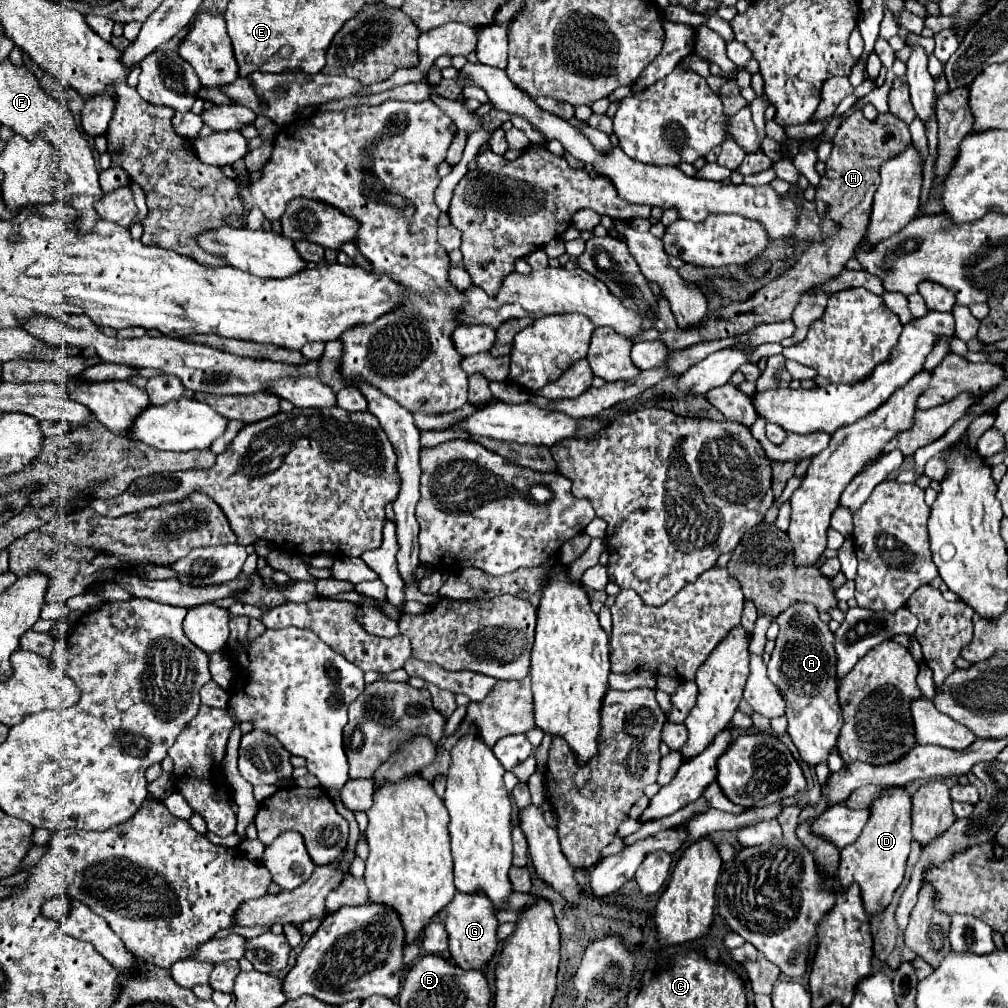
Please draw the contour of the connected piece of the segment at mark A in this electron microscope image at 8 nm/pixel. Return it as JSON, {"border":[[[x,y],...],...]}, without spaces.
{"border":[[[805,601],[793,603],[777,615],[775,621],[779,625],[779,635],[769,661],[769,679],[779,687],[787,701],[787,731],[799,749],[801,759],[809,765],[817,765],[827,761],[827,755],[837,745],[839,729],[843,727],[835,681],[835,637],[829,631],[829,625],[819,619],[817,607],[807,605]]]}

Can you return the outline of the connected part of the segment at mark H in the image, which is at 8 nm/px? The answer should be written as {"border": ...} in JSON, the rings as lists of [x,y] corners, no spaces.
{"border":[[[857,109],[853,115],[849,115],[843,125],[839,127],[835,139],[833,139],[833,149],[831,157],[827,159],[827,169],[825,175],[819,181],[817,187],[817,213],[821,217],[831,217],[841,225],[841,231],[837,237],[831,241],[823,241],[817,245],[809,245],[809,249],[803,251],[803,255],[797,259],[793,267],[789,267],[781,277],[773,279],[769,285],[759,289],[753,299],[747,299],[743,303],[731,303],[727,307],[721,307],[719,311],[711,313],[705,323],[701,323],[695,329],[689,331],[663,331],[661,341],[669,347],[669,351],[685,349],[689,345],[695,345],[699,341],[713,341],[713,339],[723,339],[723,337],[735,337],[735,335],[745,335],[757,325],[763,323],[777,323],[791,319],[799,299],[803,295],[813,293],[815,289],[823,287],[831,279],[835,279],[843,269],[845,263],[853,257],[855,245],[865,237],[871,209],[873,209],[873,195],[877,191],[877,185],[881,183],[879,177],[879,167],[885,159],[895,157],[901,149],[909,145],[909,127],[893,117],[891,113],[877,115],[875,121],[865,119],[863,111]]]}

